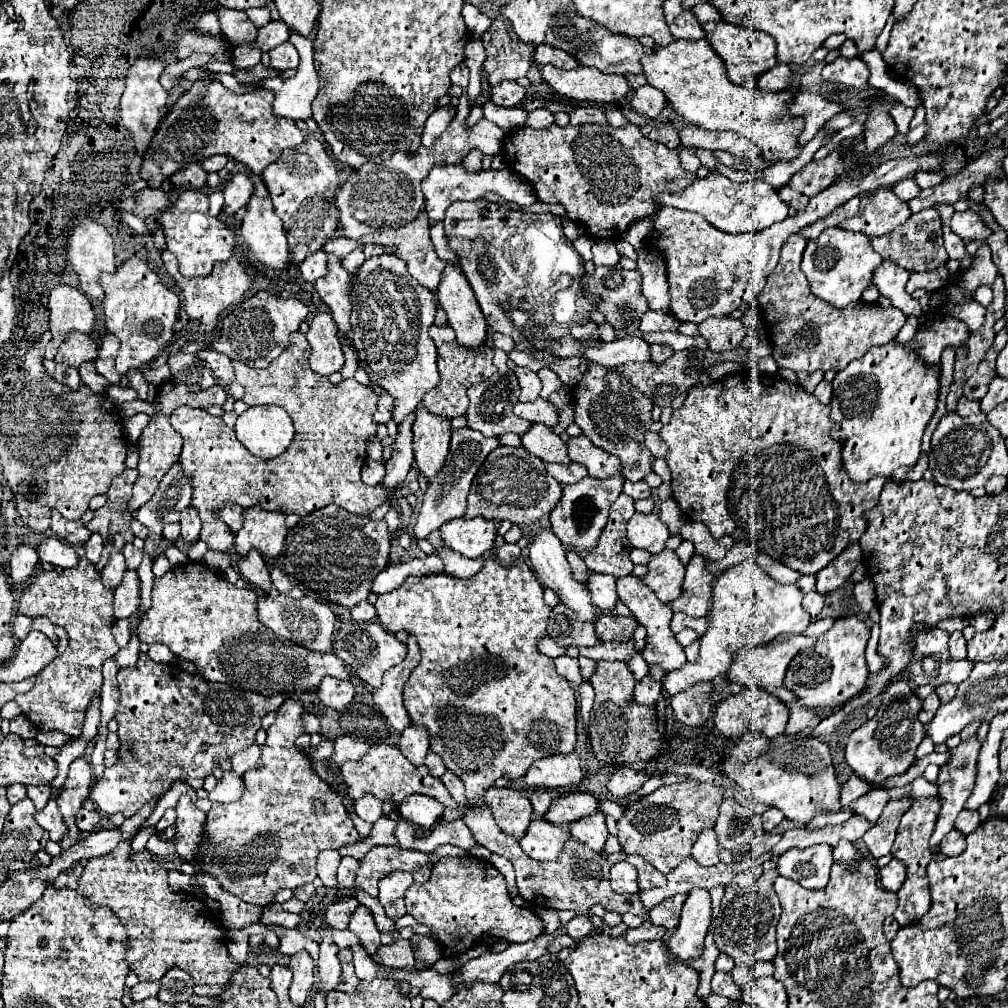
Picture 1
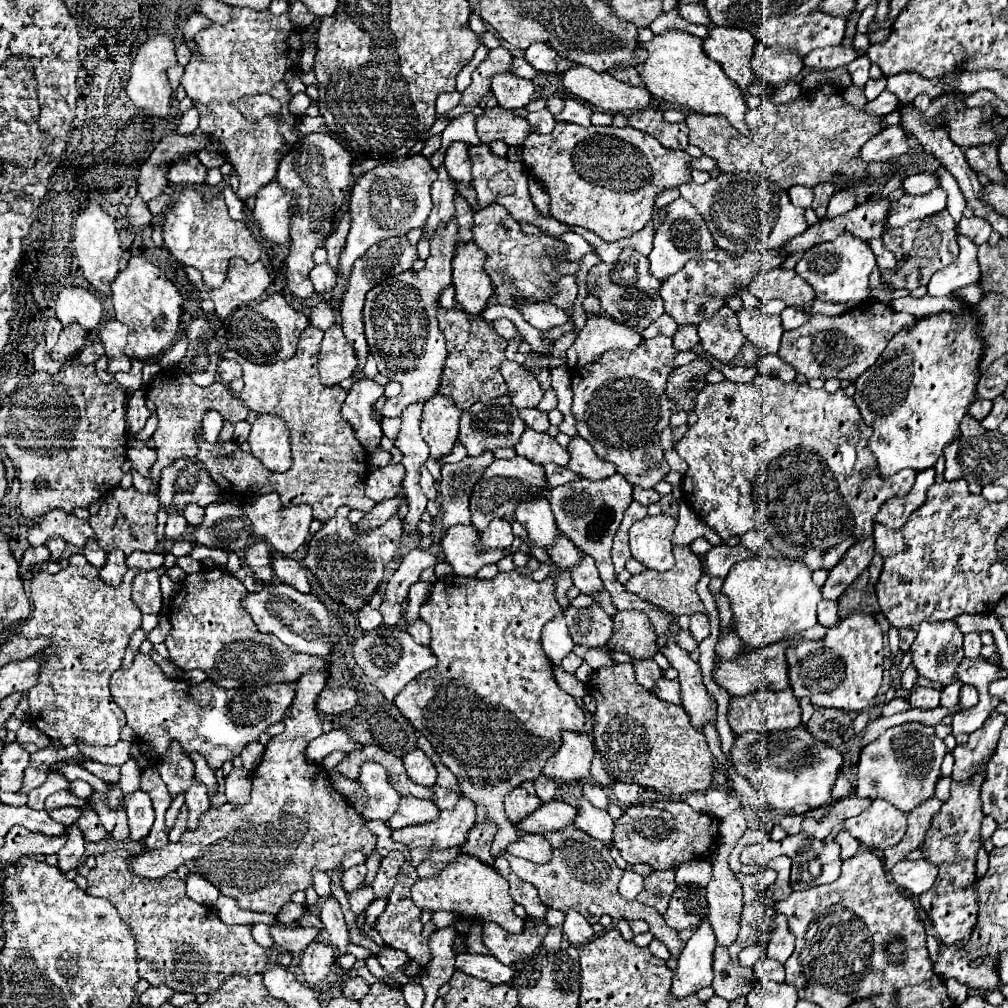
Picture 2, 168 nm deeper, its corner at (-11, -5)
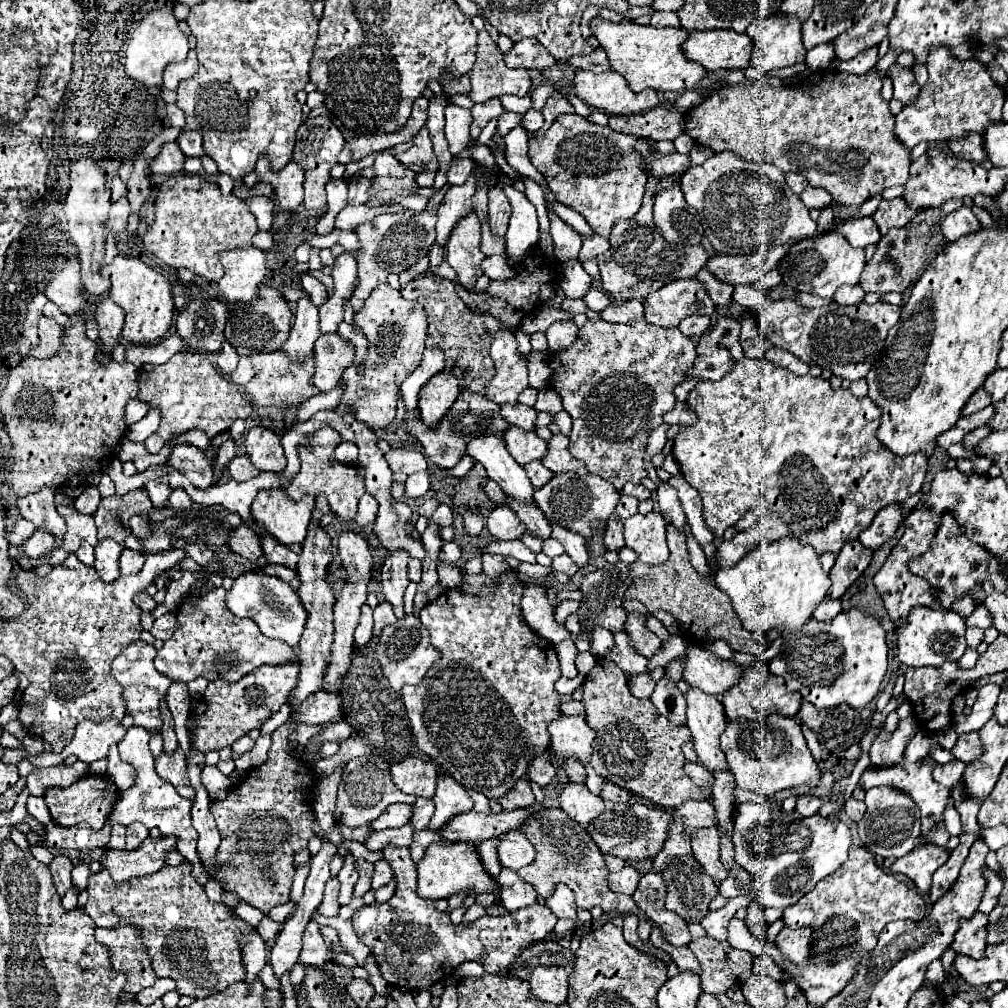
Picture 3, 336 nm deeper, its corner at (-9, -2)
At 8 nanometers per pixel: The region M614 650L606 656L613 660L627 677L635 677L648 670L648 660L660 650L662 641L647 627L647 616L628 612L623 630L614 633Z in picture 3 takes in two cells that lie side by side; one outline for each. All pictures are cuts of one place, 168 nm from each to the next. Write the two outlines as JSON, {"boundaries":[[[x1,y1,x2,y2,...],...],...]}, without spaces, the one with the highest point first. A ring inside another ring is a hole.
{"boundaries":[[[628,612,623,632,626,632,627,639,639,654,649,659,660,650,662,641,647,627,647,616,640,612]],[[623,630,615,632,614,638,614,650,612,650,606,658,613,660,613,662,627,674,627,677,635,677,649,672,649,658,643,656,643,654,639,654,639,652,633,648,627,639,626,632,623,632]]]}

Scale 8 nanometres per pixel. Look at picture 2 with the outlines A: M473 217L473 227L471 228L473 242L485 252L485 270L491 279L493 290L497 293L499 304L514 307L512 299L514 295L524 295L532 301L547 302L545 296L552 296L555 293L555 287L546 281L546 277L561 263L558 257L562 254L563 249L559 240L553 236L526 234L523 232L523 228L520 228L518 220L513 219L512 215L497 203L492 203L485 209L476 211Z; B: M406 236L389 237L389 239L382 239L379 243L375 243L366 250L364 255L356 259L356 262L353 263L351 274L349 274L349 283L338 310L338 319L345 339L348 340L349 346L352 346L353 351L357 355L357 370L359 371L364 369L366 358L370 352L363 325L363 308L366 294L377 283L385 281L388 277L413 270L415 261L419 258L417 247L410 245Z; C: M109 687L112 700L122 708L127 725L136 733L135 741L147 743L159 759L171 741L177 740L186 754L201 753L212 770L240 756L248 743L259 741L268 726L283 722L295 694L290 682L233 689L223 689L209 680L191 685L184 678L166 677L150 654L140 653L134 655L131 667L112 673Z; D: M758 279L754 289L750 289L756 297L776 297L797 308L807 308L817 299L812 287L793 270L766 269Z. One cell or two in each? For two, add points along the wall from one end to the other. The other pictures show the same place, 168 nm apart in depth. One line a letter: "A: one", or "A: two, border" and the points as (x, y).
A: one
B: one
C: one
D: one

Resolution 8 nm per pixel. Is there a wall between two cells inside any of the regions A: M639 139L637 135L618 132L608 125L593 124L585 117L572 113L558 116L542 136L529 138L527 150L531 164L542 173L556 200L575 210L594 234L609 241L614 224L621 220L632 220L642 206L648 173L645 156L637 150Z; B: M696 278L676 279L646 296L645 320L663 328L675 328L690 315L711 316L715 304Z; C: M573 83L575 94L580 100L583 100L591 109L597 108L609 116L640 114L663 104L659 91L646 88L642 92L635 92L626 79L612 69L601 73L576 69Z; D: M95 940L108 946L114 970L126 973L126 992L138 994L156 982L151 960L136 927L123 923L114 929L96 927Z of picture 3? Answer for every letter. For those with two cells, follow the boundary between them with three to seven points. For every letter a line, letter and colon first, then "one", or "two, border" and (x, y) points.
A: one
B: one
C: one
D: one

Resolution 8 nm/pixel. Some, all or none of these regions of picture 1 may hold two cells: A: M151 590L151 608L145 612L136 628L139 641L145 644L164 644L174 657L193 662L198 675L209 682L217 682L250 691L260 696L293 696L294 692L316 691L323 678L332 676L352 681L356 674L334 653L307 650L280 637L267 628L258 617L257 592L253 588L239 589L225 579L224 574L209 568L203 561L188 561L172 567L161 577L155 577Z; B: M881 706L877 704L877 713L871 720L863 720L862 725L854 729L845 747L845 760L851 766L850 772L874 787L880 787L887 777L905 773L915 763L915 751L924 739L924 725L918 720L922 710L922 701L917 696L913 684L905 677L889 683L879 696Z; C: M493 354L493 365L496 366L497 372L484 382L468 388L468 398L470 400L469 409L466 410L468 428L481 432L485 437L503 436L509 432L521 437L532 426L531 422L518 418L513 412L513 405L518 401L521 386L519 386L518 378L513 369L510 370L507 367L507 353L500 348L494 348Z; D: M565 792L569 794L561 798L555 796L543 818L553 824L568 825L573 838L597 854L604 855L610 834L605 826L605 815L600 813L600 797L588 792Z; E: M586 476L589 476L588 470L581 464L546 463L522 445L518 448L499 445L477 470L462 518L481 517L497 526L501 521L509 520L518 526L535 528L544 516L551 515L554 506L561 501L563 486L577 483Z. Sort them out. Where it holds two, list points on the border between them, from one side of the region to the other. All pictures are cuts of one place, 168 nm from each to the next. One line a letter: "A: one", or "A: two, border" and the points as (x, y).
A: one
B: one
C: one
D: two, border (599, 813), (589, 814), (577, 821), (572, 821), (568, 825)
E: two, border (546, 463), (545, 469), (564, 484)

